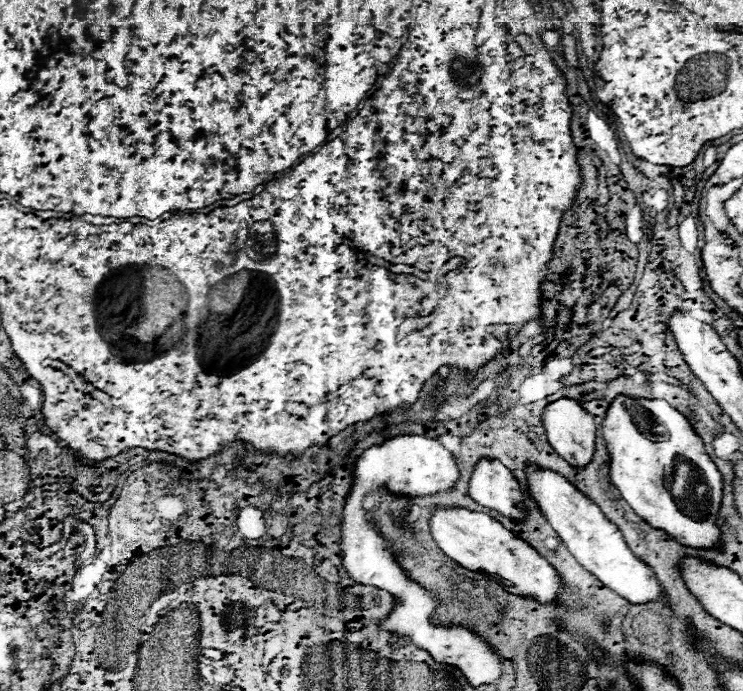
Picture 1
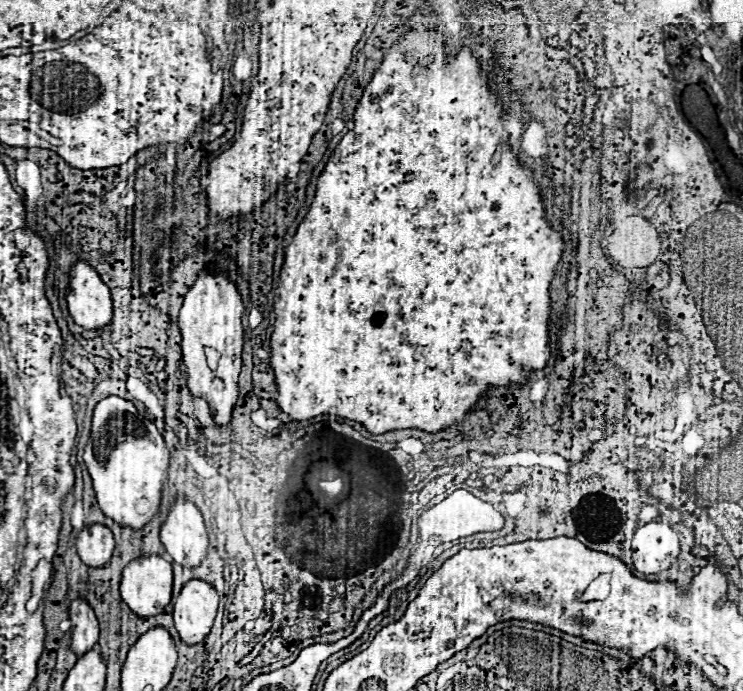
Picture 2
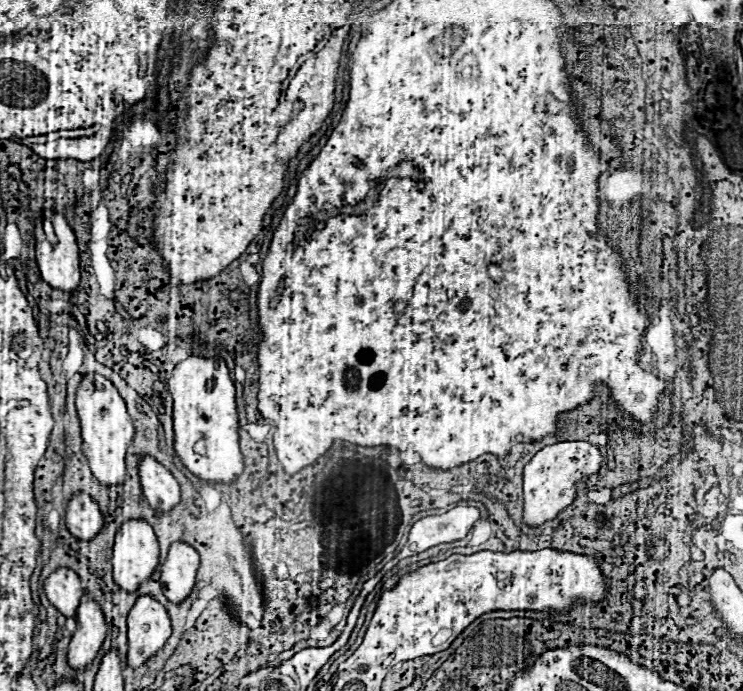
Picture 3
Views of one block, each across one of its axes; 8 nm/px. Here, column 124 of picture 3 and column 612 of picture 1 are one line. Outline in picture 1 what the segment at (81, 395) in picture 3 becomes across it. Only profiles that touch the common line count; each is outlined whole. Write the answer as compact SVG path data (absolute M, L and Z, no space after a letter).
M618 396L604 420L604 440L608 442L608 450L612 456L610 478L614 486L620 490L622 498L632 506L632 510L646 520L652 528L668 532L678 544L690 548L714 548L722 538L722 530L716 522L722 496L724 496L724 480L712 458L706 454L702 438L694 432L692 424L686 416L682 416L676 408L672 408L664 400L632 400L626 396Z

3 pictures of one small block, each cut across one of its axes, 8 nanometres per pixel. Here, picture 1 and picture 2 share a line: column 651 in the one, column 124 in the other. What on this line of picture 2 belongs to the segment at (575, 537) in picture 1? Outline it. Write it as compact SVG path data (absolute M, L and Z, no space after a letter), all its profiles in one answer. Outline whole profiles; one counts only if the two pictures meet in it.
M156 554L136 558L122 572L120 594L134 614L160 614L172 596L172 564Z

